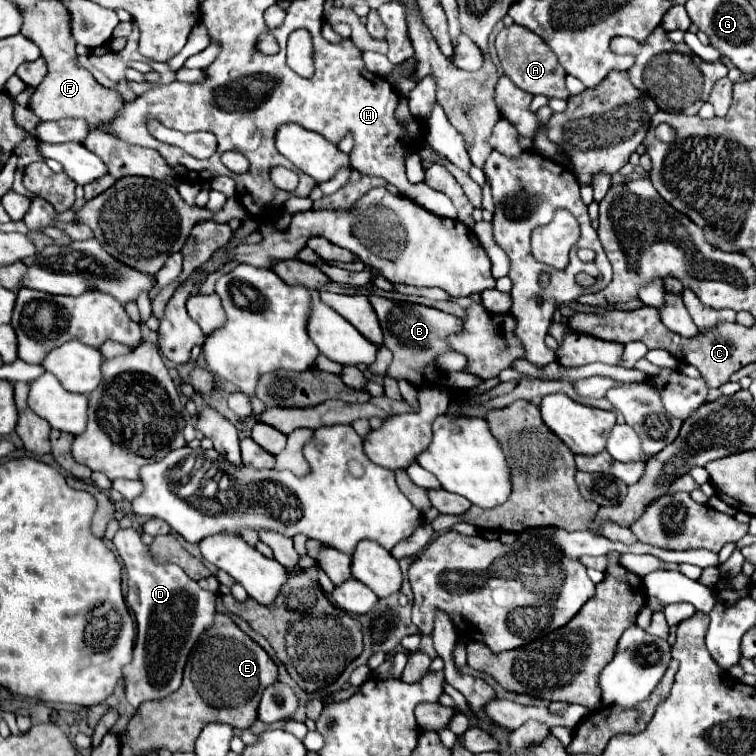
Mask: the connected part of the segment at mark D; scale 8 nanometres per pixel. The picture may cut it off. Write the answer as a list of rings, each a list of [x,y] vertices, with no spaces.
[[[119,529],[113,537],[129,577],[127,607],[137,621],[133,659],[123,667],[125,699],[139,707],[143,701],[165,699],[181,685],[183,667],[199,635],[213,623],[217,597],[201,589],[187,573],[173,563],[155,563],[147,545],[135,529]]]

